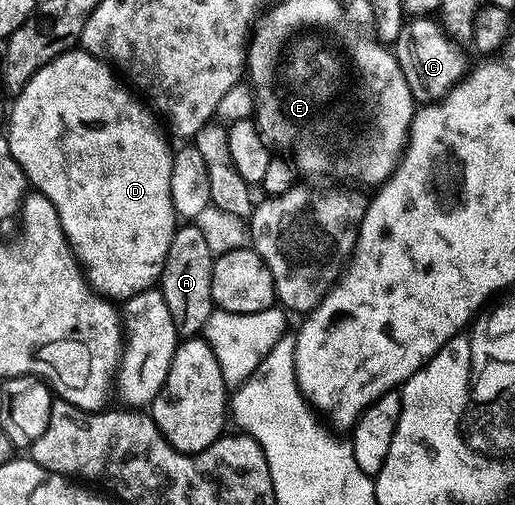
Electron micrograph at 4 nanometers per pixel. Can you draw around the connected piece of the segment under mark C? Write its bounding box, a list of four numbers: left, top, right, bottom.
[392,17,467,101]

